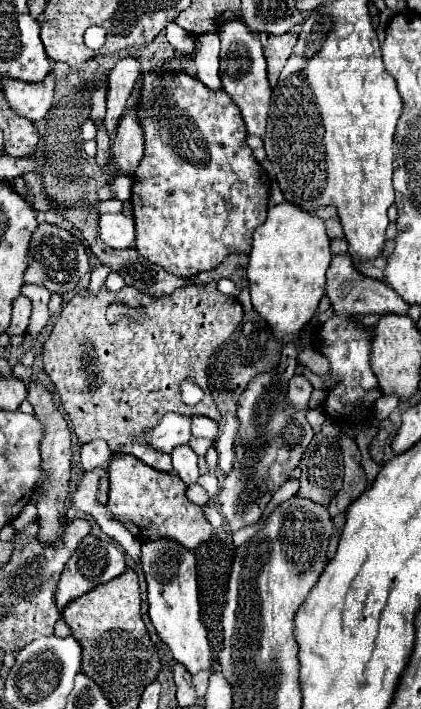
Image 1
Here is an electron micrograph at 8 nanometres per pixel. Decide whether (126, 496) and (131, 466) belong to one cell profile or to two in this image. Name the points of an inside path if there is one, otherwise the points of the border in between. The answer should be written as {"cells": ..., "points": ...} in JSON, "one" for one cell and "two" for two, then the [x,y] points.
{"cells":"one","points":[[120,483]]}

